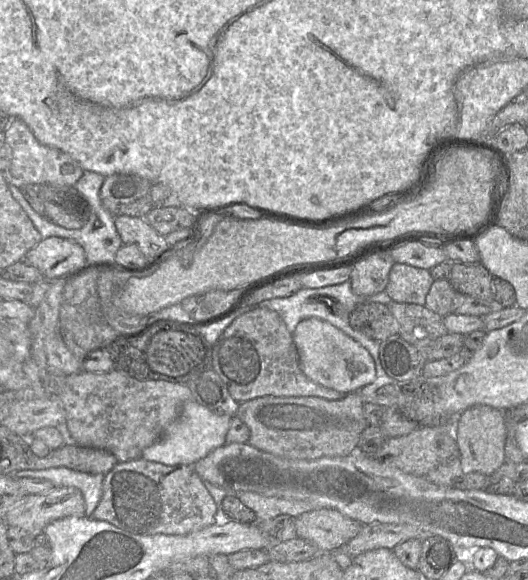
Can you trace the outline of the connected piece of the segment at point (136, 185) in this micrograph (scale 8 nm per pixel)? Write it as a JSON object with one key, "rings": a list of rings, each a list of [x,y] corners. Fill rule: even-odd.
{"rings":[[[115,173],[105,177],[100,199],[104,208],[116,216],[122,207],[144,198],[152,186],[152,182],[139,175]]]}

